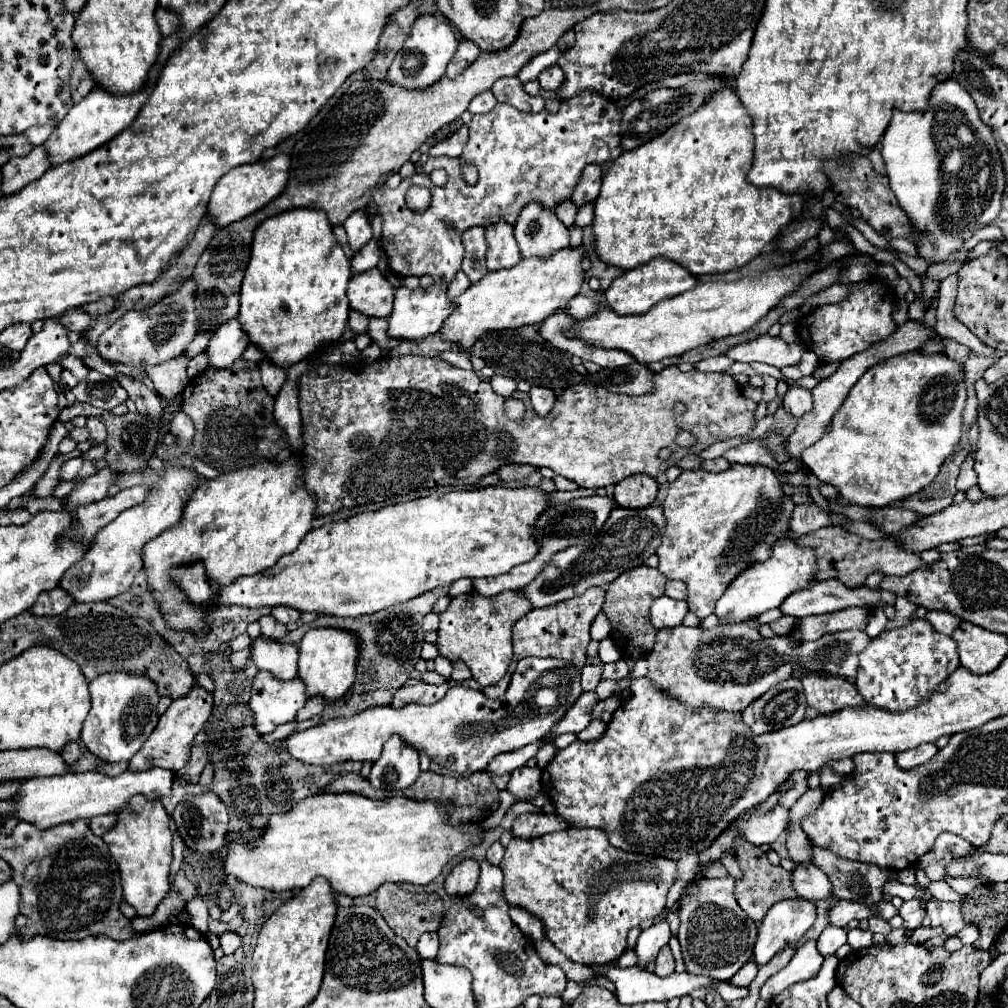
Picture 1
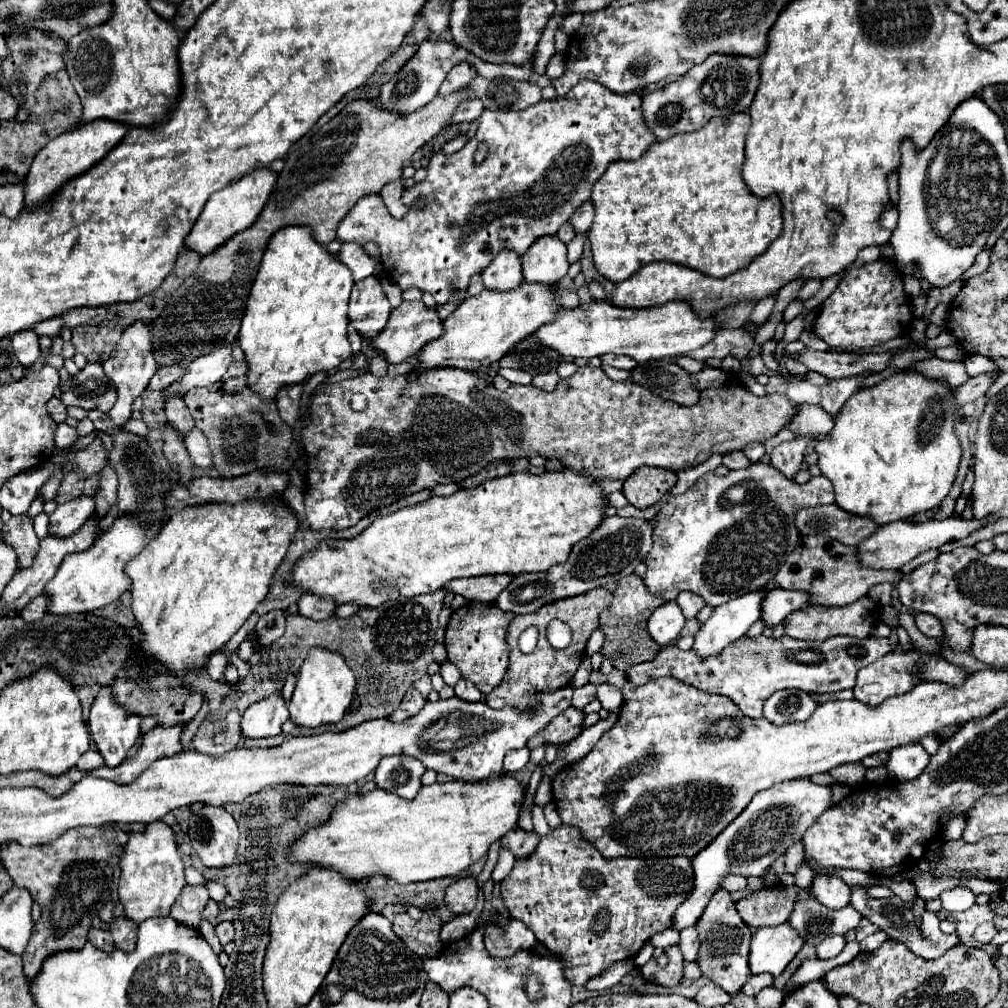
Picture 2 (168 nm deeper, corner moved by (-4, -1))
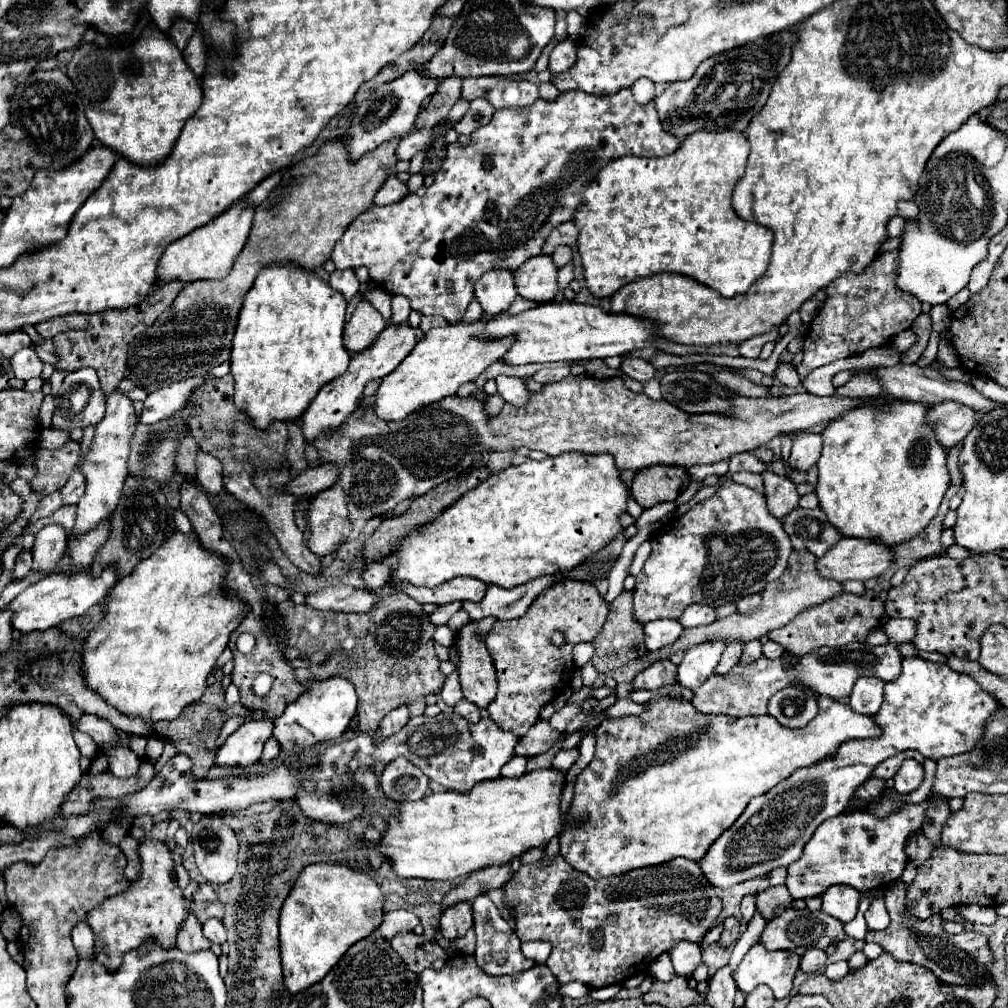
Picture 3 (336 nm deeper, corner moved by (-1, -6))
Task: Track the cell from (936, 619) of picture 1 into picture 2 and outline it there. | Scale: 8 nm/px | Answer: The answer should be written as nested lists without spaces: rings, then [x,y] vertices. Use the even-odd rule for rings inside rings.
[[[915,613],[915,625],[927,637],[935,637],[935,639],[941,639],[943,637],[943,625],[933,615]]]

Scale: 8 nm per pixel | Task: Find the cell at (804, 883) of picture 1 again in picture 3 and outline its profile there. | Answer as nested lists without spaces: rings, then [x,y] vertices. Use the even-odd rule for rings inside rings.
[[[832,886],[822,896],[822,912],[830,914],[832,918],[846,924],[846,922],[854,920],[856,912],[858,912],[858,902],[860,902],[860,892],[856,892],[856,888]]]

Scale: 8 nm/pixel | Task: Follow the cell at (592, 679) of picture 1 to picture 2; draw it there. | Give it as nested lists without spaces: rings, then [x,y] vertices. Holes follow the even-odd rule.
[[[585,683],[581,687],[575,687],[573,693],[573,707],[585,707],[589,701],[595,699],[595,685],[593,683]]]

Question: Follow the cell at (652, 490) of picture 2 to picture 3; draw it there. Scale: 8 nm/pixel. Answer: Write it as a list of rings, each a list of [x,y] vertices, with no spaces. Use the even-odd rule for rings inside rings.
[[[564,452],[542,462],[526,460],[520,466],[510,466],[480,482],[474,490],[466,492],[446,512],[442,512],[434,522],[418,528],[412,536],[404,538],[400,548],[392,552],[400,558],[400,564],[392,568],[392,578],[406,580],[414,586],[432,588],[456,576],[470,576],[484,580],[486,584],[514,588],[538,576],[570,572],[582,562],[594,558],[598,550],[608,546],[624,530],[624,526],[620,524],[620,516],[626,512],[626,502],[630,494],[640,506],[650,508],[660,502],[676,500],[676,496],[684,490],[684,484],[690,484],[686,468],[652,466],[636,474],[628,492],[628,486],[620,480],[620,470],[616,468],[616,460],[610,452]]]

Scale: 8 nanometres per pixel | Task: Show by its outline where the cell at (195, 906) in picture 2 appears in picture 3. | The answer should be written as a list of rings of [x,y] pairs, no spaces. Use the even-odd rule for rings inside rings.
[[[192,912],[188,916],[188,922],[182,928],[184,930],[178,932],[178,948],[182,952],[198,952],[210,948],[210,942],[202,936],[202,924],[196,920]]]

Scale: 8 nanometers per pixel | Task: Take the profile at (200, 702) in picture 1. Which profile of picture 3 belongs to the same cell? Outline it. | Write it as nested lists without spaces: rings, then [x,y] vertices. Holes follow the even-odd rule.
[[[144,760],[140,766],[140,772],[134,778],[112,778],[112,772],[104,772],[104,774],[84,774],[80,784],[68,794],[62,812],[68,812],[72,816],[80,816],[84,812],[88,812],[92,800],[100,800],[100,798],[114,798],[114,800],[124,800],[124,796],[138,792],[140,788],[144,788],[144,784],[148,784],[148,780],[152,780],[154,776],[154,766]]]

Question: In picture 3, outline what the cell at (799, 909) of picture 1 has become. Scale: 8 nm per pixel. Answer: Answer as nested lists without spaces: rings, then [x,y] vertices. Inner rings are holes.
[[[754,944],[738,968],[732,972],[736,988],[744,994],[750,994],[758,984],[766,984],[772,988],[776,1000],[788,998],[792,990],[794,974],[800,966],[800,956],[788,950],[768,952],[764,946]]]

